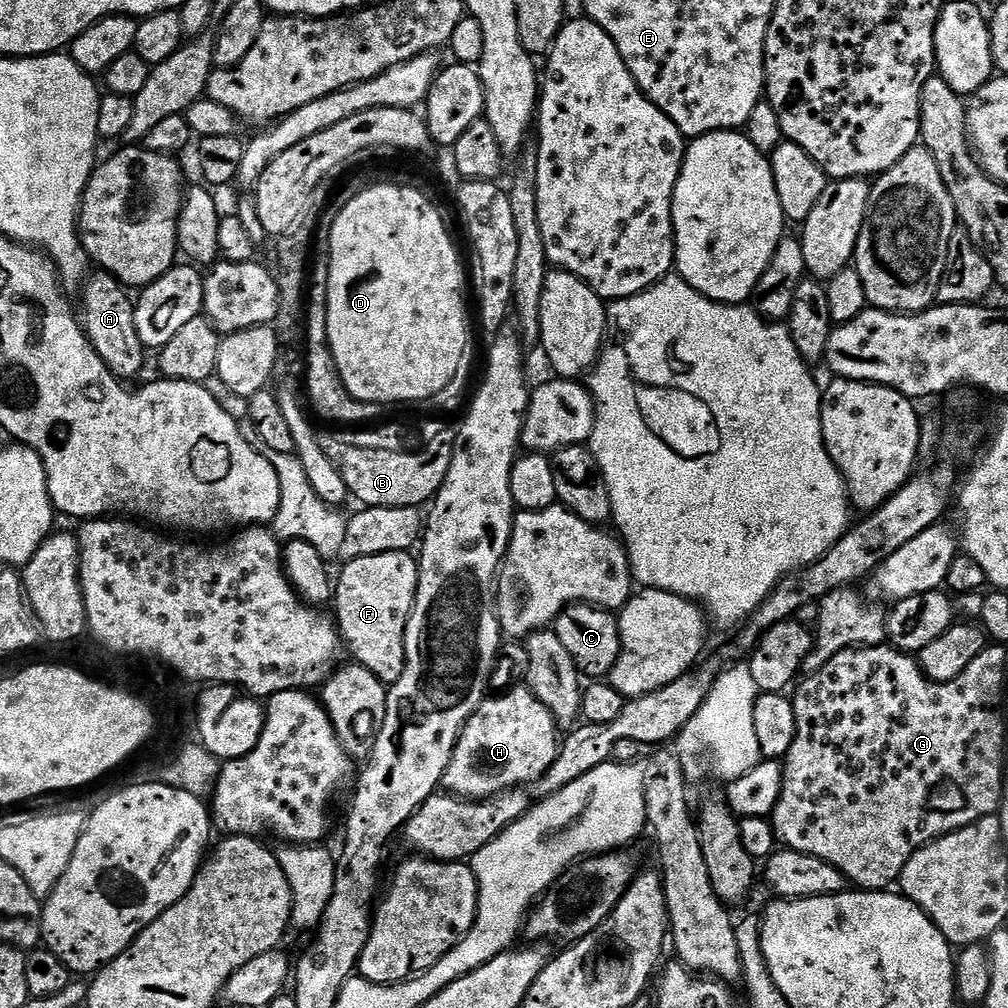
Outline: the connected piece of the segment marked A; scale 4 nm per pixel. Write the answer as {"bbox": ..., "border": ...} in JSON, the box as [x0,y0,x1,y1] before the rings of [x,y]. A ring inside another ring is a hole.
{"bbox":[82,270,146,381],"border":[[[103,270],[94,272],[82,284],[82,289],[84,288],[84,316],[82,312],[84,333],[88,335],[88,340],[94,346],[98,358],[106,362],[108,369],[119,380],[135,381],[132,379],[144,368],[146,349],[142,338],[138,338],[138,326],[134,322],[136,305],[133,297],[127,296],[129,293],[125,285],[121,284],[115,276]]]}

